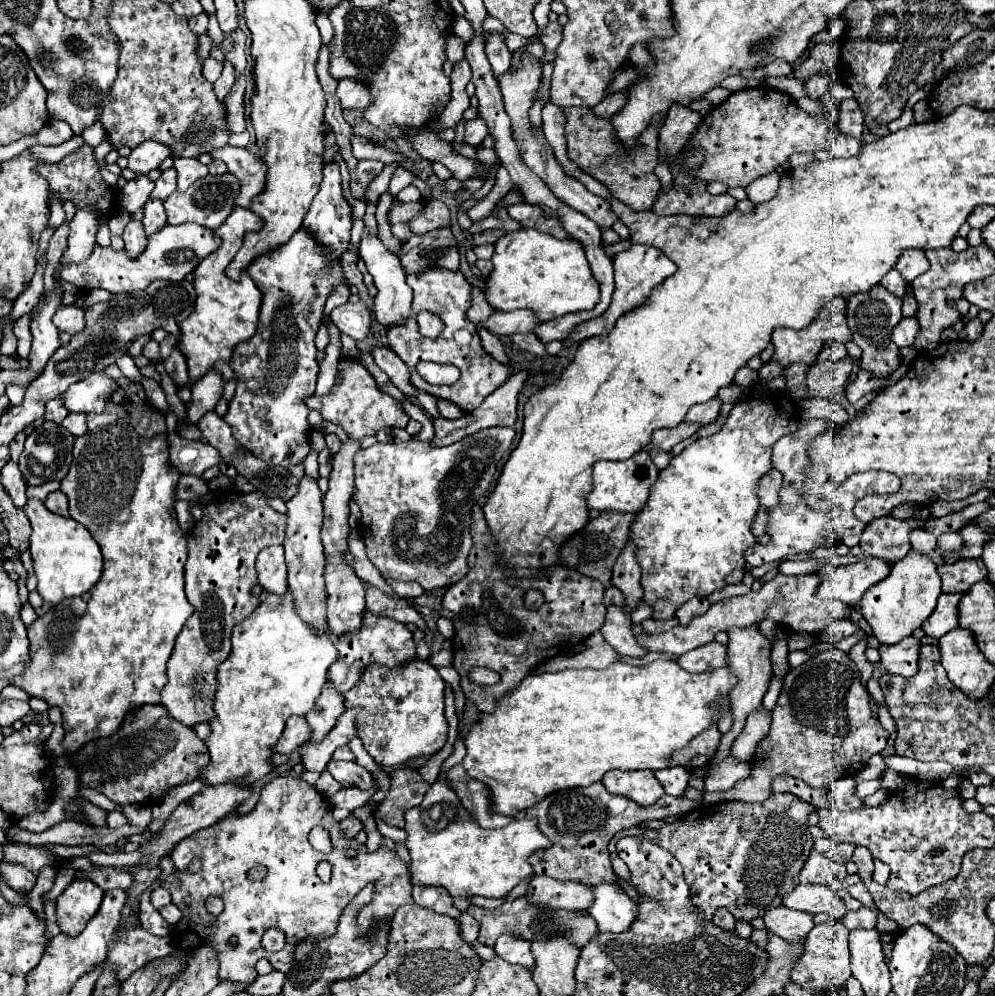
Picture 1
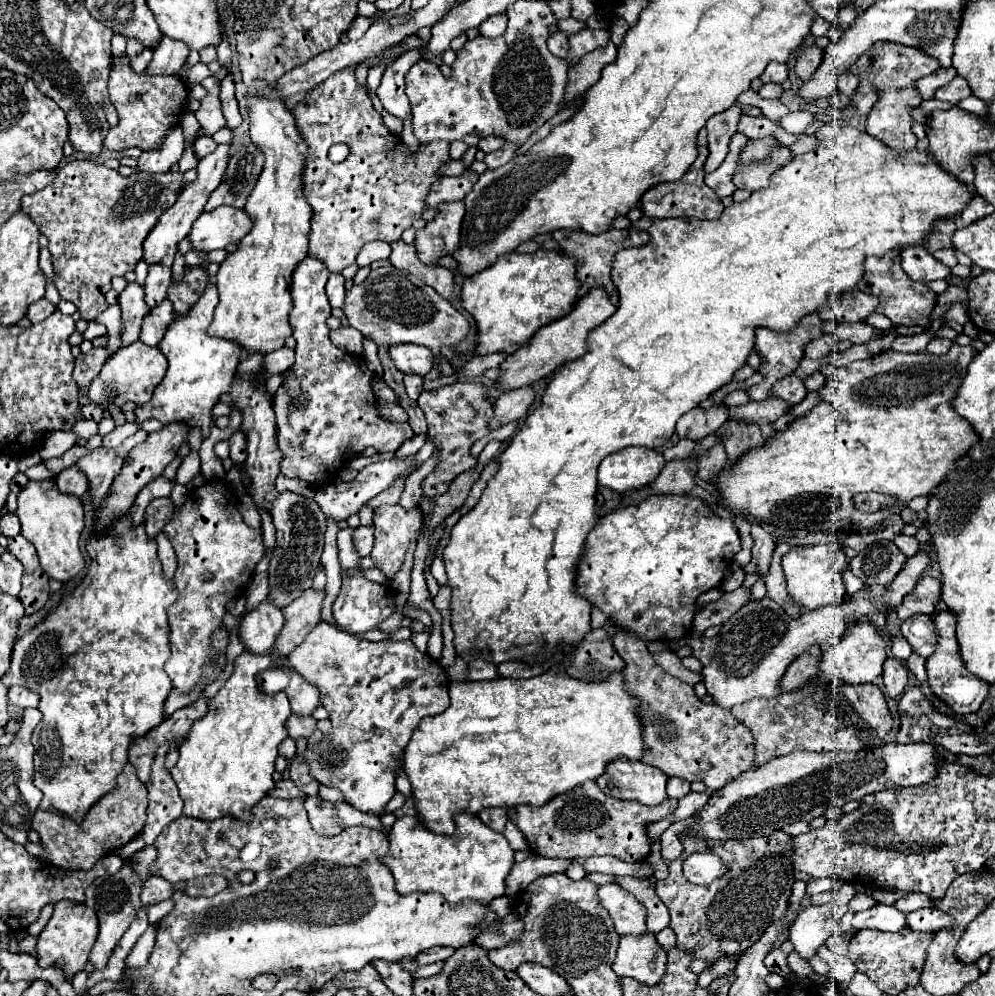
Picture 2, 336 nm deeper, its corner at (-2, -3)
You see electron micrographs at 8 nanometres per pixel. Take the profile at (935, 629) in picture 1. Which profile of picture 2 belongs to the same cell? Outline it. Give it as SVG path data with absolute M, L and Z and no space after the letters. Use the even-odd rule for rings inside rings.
M915 614L901 624L901 632L913 646L913 652L921 654L923 658L929 658L935 652L935 646L939 642L939 632L935 630L933 616Z

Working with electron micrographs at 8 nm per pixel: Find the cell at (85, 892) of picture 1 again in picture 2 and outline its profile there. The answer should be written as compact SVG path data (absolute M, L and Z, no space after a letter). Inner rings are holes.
M59 900L53 908L53 916L51 916L49 924L39 934L39 942L37 942L39 966L47 968L51 964L61 964L67 978L73 976L75 972L83 970L87 964L87 956L95 944L97 930L99 930L97 918L95 918L95 912L91 908L87 908L81 902L73 902L73 900Z

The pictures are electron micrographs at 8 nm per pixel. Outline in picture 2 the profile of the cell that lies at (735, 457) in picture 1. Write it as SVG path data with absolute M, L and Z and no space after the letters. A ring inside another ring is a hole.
M653 494L653 496L645 498L643 502L629 504L625 508L617 508L617 510L605 514L599 520L599 526L587 538L587 554L583 554L583 560L577 566L577 588L579 588L579 594L585 594L587 600L591 600L591 604L599 606L615 622L615 626L621 626L625 630L637 632L643 638L647 638L649 642L651 640L673 640L673 638L679 638L679 636L689 634L691 622L693 622L693 616L695 616L695 602L697 602L699 594L703 594L703 592L707 592L711 588L721 586L723 572L729 568L733 556L739 550L741 550L741 540L739 540L739 532L737 532L733 520L731 518L717 516L711 510L711 506L705 504L703 498L691 496L691 494Z

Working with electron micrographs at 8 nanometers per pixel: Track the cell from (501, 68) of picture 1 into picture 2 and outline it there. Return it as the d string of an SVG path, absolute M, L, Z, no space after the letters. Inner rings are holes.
M497 14L497 16L491 16L491 18L483 20L483 24L479 26L479 32L485 38L499 38L505 32L505 28L507 28L507 16Z

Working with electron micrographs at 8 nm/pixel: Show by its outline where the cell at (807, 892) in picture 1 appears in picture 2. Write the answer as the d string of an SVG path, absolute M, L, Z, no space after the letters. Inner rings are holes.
M877 904L865 912L857 912L853 918L853 928L863 930L885 930L885 932L899 932L905 928L905 914L895 910L893 906Z

